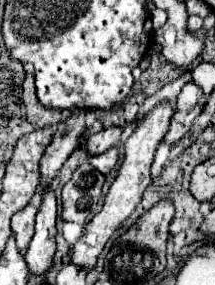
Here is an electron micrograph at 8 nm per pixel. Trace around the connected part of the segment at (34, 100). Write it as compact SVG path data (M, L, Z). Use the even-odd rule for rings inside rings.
M26 74L22 86L24 86L22 100L24 100L26 112L28 112L30 124L34 124L38 128L56 126L58 122L62 122L68 116L68 112L64 112L64 110L52 110L52 108L46 108L40 104L40 100L36 96L36 88L34 88L34 74Z

